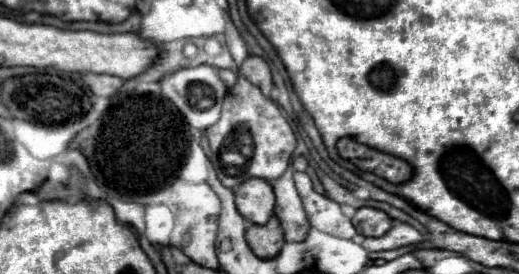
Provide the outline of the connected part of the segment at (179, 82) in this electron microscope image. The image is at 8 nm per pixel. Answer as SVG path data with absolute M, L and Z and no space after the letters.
M205 64L195 66L195 68L179 68L177 72L171 72L169 76L163 76L159 80L159 86L161 86L163 96L169 98L179 108L179 112L187 118L187 122L193 128L205 130L219 120L221 104L223 104L223 98L227 94L227 88L219 80L215 68L209 68Z

